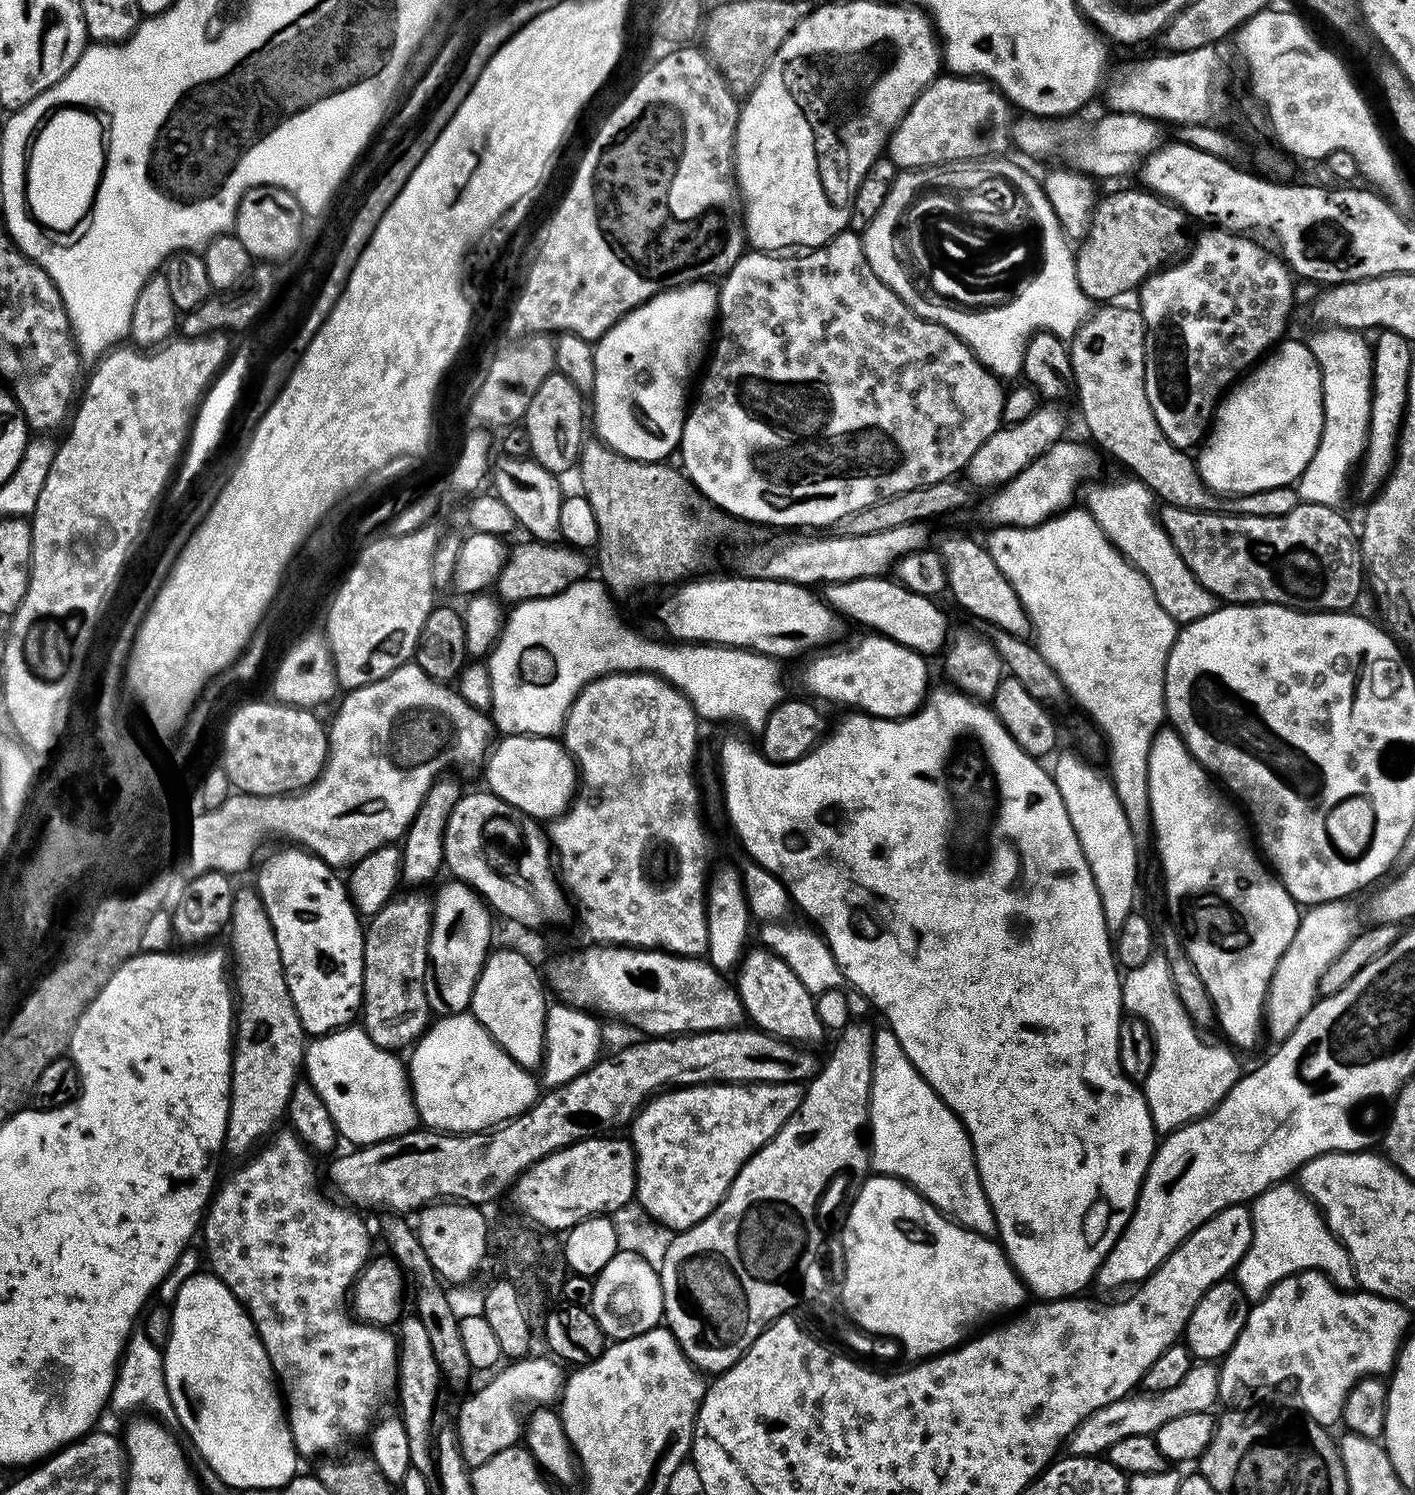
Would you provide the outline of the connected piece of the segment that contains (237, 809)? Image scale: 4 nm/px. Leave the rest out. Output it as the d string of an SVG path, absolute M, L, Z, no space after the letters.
M415 662L398 666L390 674L386 674L386 678L375 680L361 688L351 689L345 696L348 697L341 702L340 709L337 710L336 717L332 720L332 728L330 724L330 727L327 729L328 763L324 765L324 770L320 773L320 777L316 779L310 787L295 794L253 799L251 801L252 812L256 816L261 815L261 821L251 820L251 818L248 817L247 810L240 805L240 800L242 800L241 795L236 792L231 793L217 809L202 812L202 820L210 820L210 836L216 836L216 860L218 860L220 864L226 864L226 874L236 874L240 868L240 861L242 860L242 846L244 846L244 844L258 843L260 835L264 832L264 828L268 832L273 832L276 836L285 836L285 838L288 839L285 841L291 842L293 845L303 846L307 851L311 852L313 856L317 856L319 860L325 860L328 864L333 866L341 866L340 864L351 866L366 854L376 852L385 846L395 845L397 841L403 837L409 826L411 826L412 820L420 808L420 804L426 798L430 786L441 774L447 773L449 770L455 770L457 773L460 773L472 772L476 767L479 769L481 765L485 763L486 757L493 747L494 739L492 740L492 732L494 733L494 725L489 713L480 712L474 706L470 706L470 702L466 702L461 698L459 691L457 691L455 687L449 686L442 681L436 681L430 674L426 674Z

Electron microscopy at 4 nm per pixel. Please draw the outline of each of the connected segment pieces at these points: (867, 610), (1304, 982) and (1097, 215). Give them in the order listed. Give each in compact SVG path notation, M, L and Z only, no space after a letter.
M887 575L863 576L823 585L822 598L845 621L853 620L854 623L861 624L864 630L885 636L915 652L939 653L949 643L948 616L936 605L937 601L933 597L910 590L899 580Z
M1347 899L1311 905L1301 915L1298 930L1270 978L1270 986L1264 999L1262 1024L1266 1029L1267 1039L1269 1036L1273 1042L1279 1042L1294 1034L1298 1022L1302 1022L1302 1018L1310 1014L1317 1002L1320 979L1322 974L1326 974L1326 966L1330 966L1330 962L1334 962L1334 958L1338 958L1338 954L1342 954L1342 950L1350 946L1361 928L1362 923L1356 917L1356 908Z
M1136 188L1101 195L1080 248L1075 249L1077 284L1093 302L1112 302L1131 288L1139 289L1152 273L1185 251L1185 213L1156 193Z

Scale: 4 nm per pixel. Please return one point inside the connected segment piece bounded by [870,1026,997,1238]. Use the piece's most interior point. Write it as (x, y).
(916, 1138)

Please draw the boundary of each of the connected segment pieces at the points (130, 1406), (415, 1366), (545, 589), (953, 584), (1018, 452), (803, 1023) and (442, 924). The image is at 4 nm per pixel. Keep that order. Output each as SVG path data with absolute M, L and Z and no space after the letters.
M136 1327L129 1336L125 1345L124 1355L117 1369L115 1386L109 1396L109 1403L118 1412L130 1410L145 1410L147 1413L157 1416L162 1425L174 1434L181 1433L184 1422L177 1416L174 1410L173 1400L169 1396L169 1388L165 1382L163 1351L150 1342L149 1336L145 1334L143 1327Z
M406 1314L398 1324L398 1396L400 1392L401 1425L406 1430L413 1468L426 1478L435 1473L434 1455L434 1412L438 1396L438 1384L442 1382L440 1368L434 1358L426 1326L422 1325L415 1314Z
M527 542L507 553L504 568L494 585L494 592L501 601L515 606L521 600L541 600L566 590L574 582L589 575L588 560L583 551L556 542Z
M948 536L938 545L940 557L946 561L948 570L947 591L972 615L976 620L994 622L1015 636L1027 637L1030 632L1028 612L1022 606L1014 586L998 570L998 562L988 552L983 543L971 540L968 536Z
M1037 407L1036 412L1022 418L1022 422L1009 423L990 434L990 438L986 438L986 442L982 442L978 450L974 450L970 462L962 470L963 479L973 489L988 488L987 490L995 490L1007 480L1013 480L1018 473L1026 470L1026 466L1030 466L1030 462L1034 462L1043 452L1050 450L1050 446L1054 446L1065 435L1064 416L1056 408L1059 407Z
M759 947L747 949L735 973L734 987L744 1003L747 1019L759 1031L768 1032L779 1040L801 1046L816 1046L812 1044L818 1043L826 1035L825 1026L816 1013L816 996L808 992L806 986L802 986L798 974L794 974L794 970L790 970L782 958L769 952L767 947Z
M452 878L434 895L432 929L428 939L430 980L436 983L428 994L428 1007L436 1014L464 1014L472 1007L474 986L488 958L492 940L492 920L488 904L475 889Z

